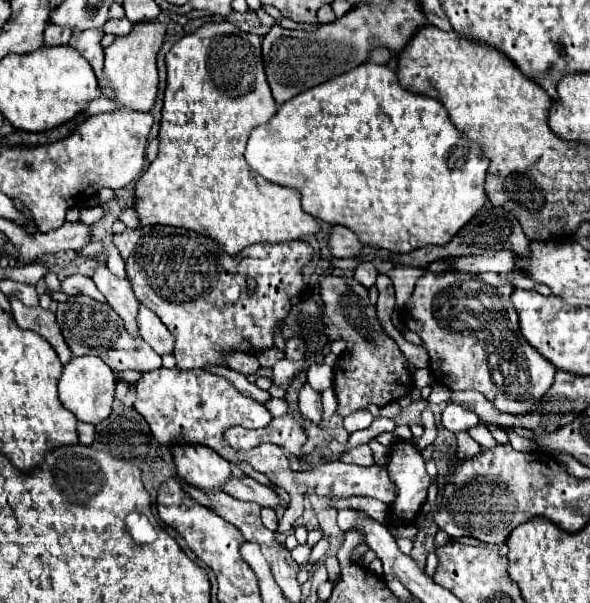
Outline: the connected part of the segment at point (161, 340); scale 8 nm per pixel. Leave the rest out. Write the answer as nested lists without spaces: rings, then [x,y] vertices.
[[[140,304],[140,308],[138,308],[136,322],[138,322],[140,336],[154,348],[154,352],[158,352],[158,354],[172,352],[172,348],[174,348],[172,334],[164,328],[160,318],[152,310],[148,310],[144,304]]]

